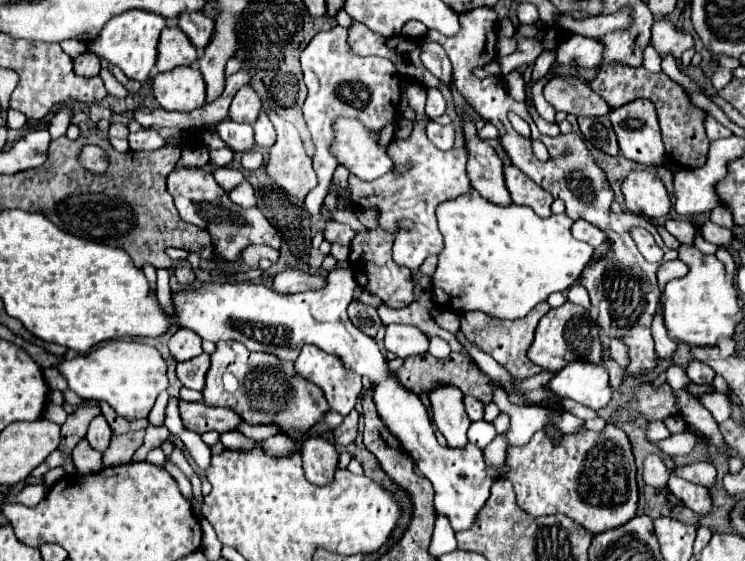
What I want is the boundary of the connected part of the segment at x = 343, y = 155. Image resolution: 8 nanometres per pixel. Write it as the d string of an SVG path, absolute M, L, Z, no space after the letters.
M338 118L334 122L334 140L332 140L330 152L336 156L340 166L348 168L348 172L352 176L356 176L364 182L370 182L370 180L384 176L386 172L390 172L394 168L394 162L388 156L388 146L380 146L378 140L380 140L380 136L374 132L368 132L368 128L364 128L364 124L360 124L360 120Z

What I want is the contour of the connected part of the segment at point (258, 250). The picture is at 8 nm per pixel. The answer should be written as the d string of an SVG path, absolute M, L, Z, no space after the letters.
M248 246L244 252L242 252L242 260L248 268L256 268L258 266L258 260L262 258L268 258L270 262L276 262L280 256L278 250L270 248L270 246Z

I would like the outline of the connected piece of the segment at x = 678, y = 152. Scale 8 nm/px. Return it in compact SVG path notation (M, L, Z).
M612 66L600 70L600 74L590 82L590 88L600 94L610 108L620 108L622 104L628 104L636 98L648 98L654 102L658 110L660 130L662 130L662 142L666 148L666 154L670 162L680 164L684 168L698 168L704 166L704 160L708 156L708 138L704 132L704 110L690 104L684 88L670 80L664 72L652 74L646 68L626 68L626 66Z

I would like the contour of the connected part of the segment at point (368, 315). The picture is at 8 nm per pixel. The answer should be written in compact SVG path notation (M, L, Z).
M352 302L348 306L348 316L350 316L352 324L356 328L360 328L364 334L368 334L370 338L376 336L378 328L380 328L380 316L378 316L376 308L366 306L362 302Z

